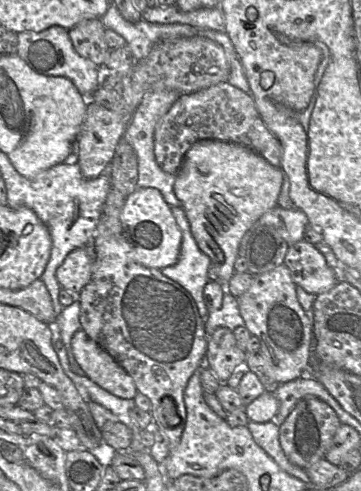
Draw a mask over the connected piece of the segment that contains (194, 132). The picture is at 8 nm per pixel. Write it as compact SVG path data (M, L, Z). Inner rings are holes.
M227 82L181 94L154 131L154 155L166 173L177 174L190 147L200 140L220 140L246 146L273 166L281 167L282 146L262 120L252 96Z

